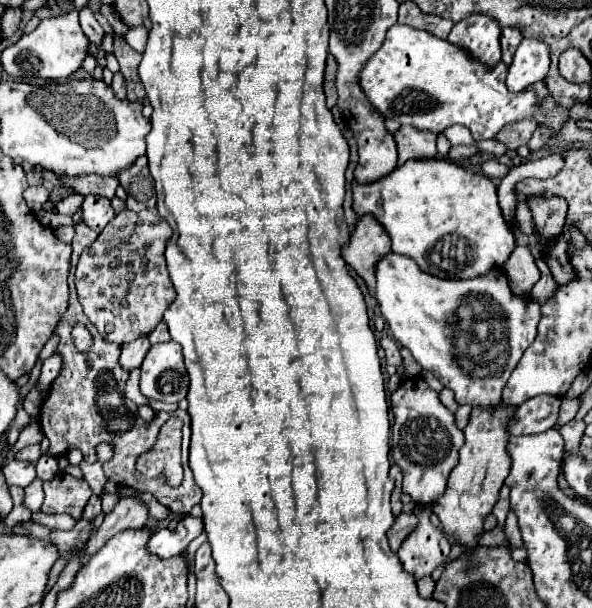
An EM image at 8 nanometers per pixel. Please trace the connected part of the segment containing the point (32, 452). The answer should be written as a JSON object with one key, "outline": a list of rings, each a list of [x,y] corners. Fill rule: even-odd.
{"outline":[[[30,445],[30,447],[24,447],[22,451],[16,453],[16,459],[26,459],[26,461],[32,461],[36,463],[40,459],[42,451],[40,451],[40,445]]]}

